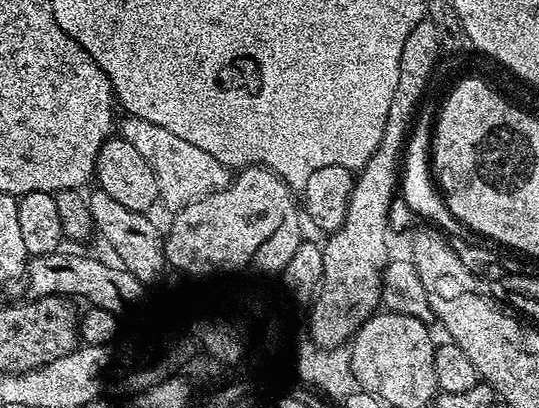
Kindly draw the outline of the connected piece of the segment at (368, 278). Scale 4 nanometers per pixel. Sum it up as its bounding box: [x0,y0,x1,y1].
[306,19,441,349]

